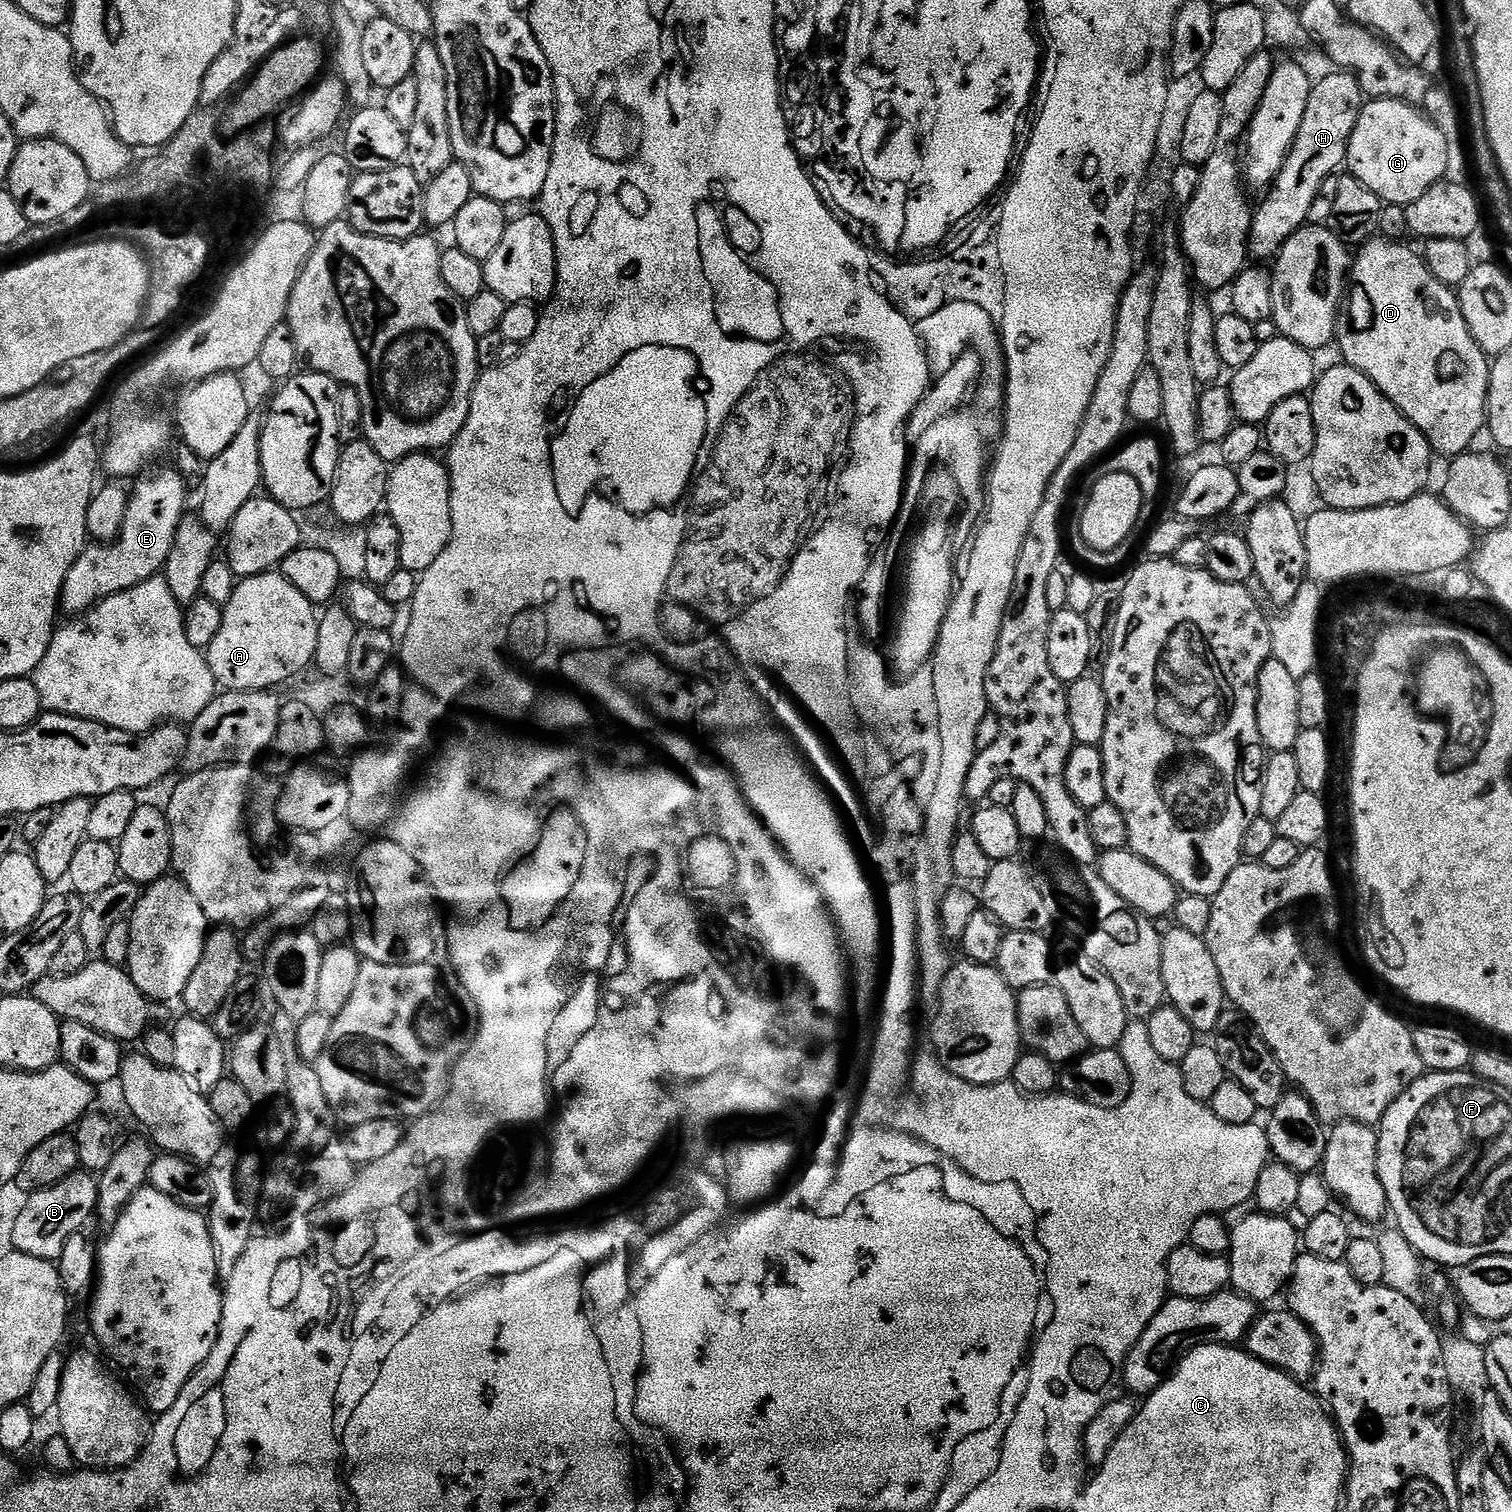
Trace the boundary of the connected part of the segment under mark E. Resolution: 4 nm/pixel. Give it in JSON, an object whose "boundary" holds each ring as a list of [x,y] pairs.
{"boundary":[[[151,468],[141,471],[135,481],[137,484],[130,488],[126,518],[122,522],[119,535],[115,537],[114,542],[89,543],[80,549],[79,556],[70,566],[64,579],[64,585],[60,587],[60,608],[63,611],[72,612],[68,614],[82,614],[97,601],[105,600],[107,596],[113,596],[116,592],[125,592],[126,589],[149,580],[151,576],[163,573],[172,549],[172,538],[176,535],[176,525],[185,511],[185,509],[183,510],[184,480],[172,468]]]}

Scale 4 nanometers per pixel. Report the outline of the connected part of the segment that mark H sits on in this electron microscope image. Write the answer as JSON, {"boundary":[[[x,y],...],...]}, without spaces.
{"boundary":[[[1332,70],[1329,76],[1317,79],[1310,90],[1310,102],[1306,102],[1306,114],[1302,118],[1302,126],[1298,126],[1298,134],[1294,138],[1288,156],[1282,162],[1282,170],[1276,175],[1271,188],[1267,189],[1264,201],[1254,208],[1252,218],[1252,234],[1250,237],[1250,252],[1253,257],[1271,261],[1279,256],[1280,248],[1291,238],[1299,228],[1308,224],[1310,206],[1318,197],[1322,182],[1333,173],[1339,173],[1345,167],[1348,159],[1350,138],[1354,134],[1354,126],[1360,117],[1360,110],[1366,103],[1364,92],[1355,76],[1347,70]]]}

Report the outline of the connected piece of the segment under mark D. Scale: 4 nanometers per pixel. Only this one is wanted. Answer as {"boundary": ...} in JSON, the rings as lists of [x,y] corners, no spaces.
{"boundary":[[[1373,238],[1363,245],[1355,253],[1352,267],[1350,269],[1350,295],[1346,300],[1346,316],[1348,312],[1348,329],[1341,331],[1338,336],[1338,345],[1343,363],[1349,364],[1372,379],[1384,394],[1389,396],[1394,402],[1394,406],[1399,408],[1402,415],[1411,422],[1413,426],[1428,439],[1429,444],[1437,453],[1445,452],[1448,458],[1455,458],[1471,449],[1476,440],[1476,435],[1486,428],[1486,417],[1488,415],[1488,383],[1492,381],[1492,370],[1490,367],[1490,357],[1482,349],[1480,344],[1470,334],[1470,326],[1462,314],[1460,297],[1449,285],[1443,284],[1424,262],[1423,255],[1411,252],[1408,248],[1403,248],[1403,243],[1395,240],[1383,238]]]}

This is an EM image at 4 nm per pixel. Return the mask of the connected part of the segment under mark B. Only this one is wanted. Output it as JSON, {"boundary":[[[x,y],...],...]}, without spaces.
{"boundary":[[[77,1170],[62,1178],[62,1182],[54,1186],[31,1193],[26,1206],[22,1207],[22,1212],[14,1222],[11,1247],[34,1258],[59,1261],[66,1238],[81,1231],[85,1227],[83,1224],[88,1219],[93,1219],[98,1196],[96,1181],[95,1175]]]}

